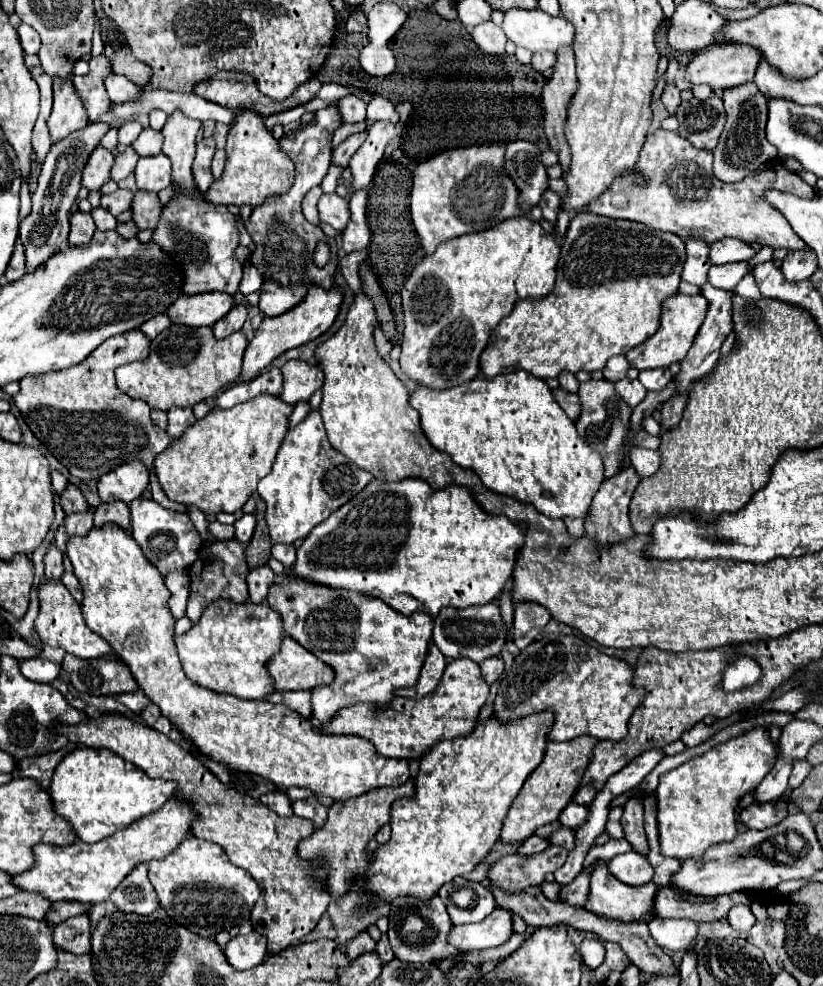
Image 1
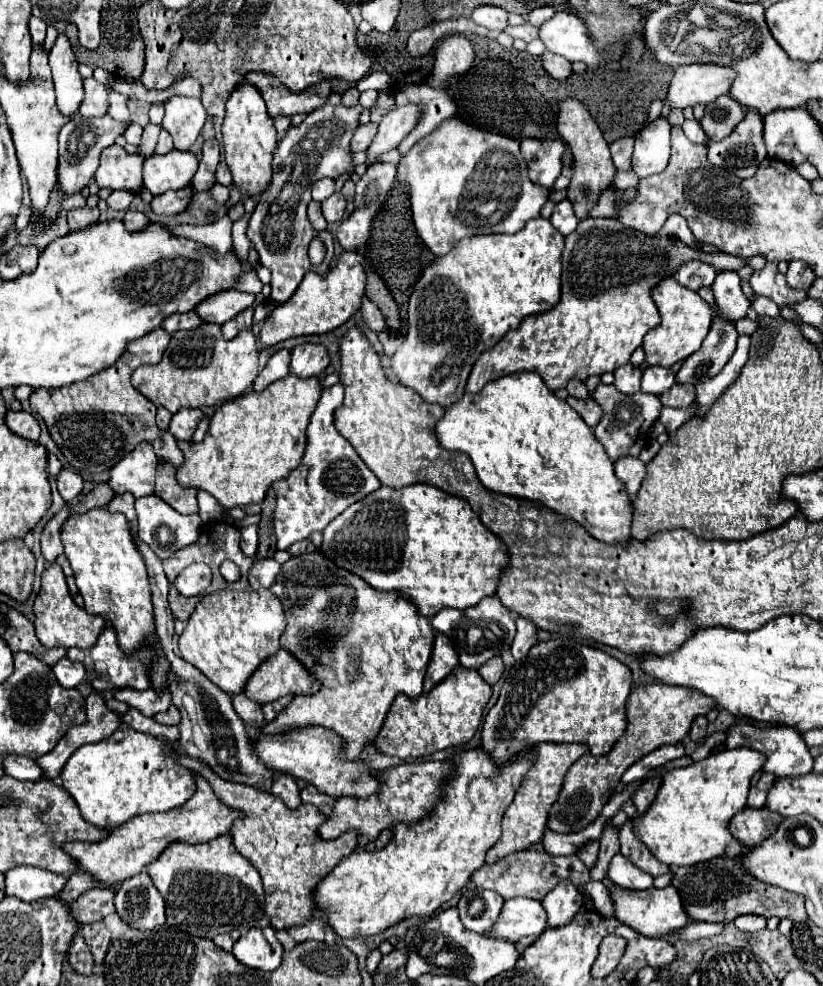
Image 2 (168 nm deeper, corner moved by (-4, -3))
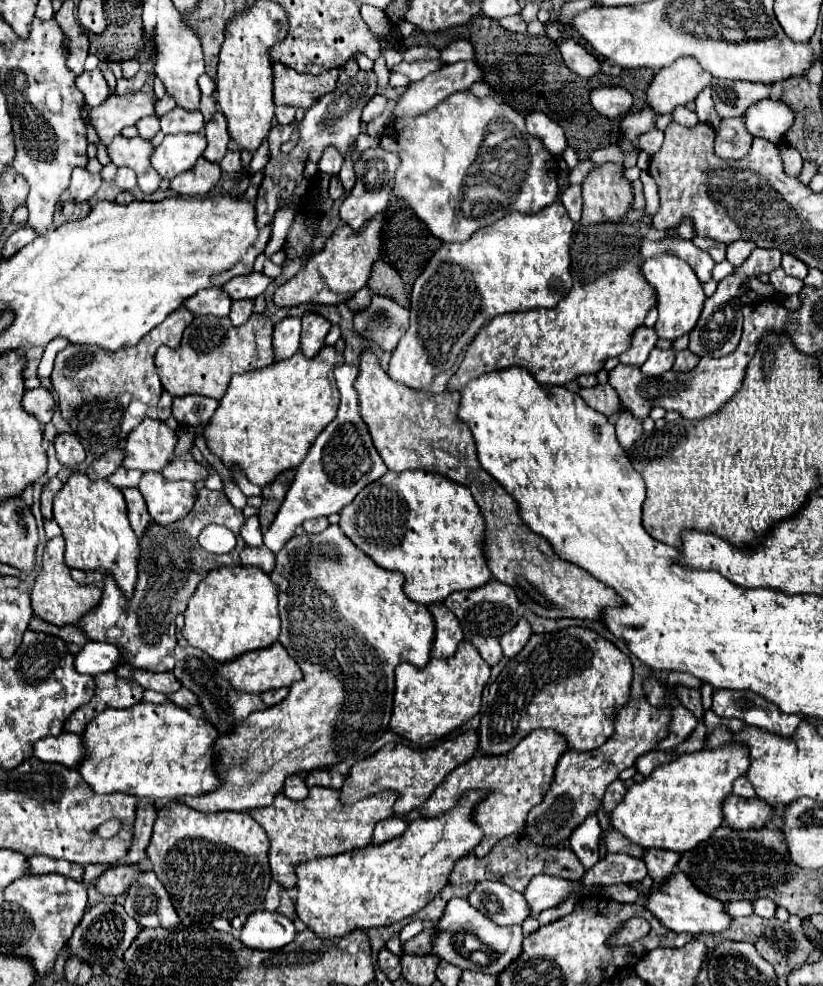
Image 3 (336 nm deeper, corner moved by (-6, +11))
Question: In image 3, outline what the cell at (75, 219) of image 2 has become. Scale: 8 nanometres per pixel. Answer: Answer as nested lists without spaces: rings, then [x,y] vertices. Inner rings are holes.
[[[75,169],[73,175],[71,175],[71,197],[77,201],[77,203],[83,203],[83,201],[89,201],[97,189],[101,187],[101,177],[99,173],[87,173],[87,169]]]

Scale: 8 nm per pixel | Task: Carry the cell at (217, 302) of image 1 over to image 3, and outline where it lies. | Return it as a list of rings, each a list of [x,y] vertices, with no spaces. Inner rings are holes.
[[[251,273],[251,275],[243,275],[243,277],[235,277],[231,279],[227,285],[223,285],[223,291],[235,301],[235,299],[255,299],[257,295],[261,295],[267,285],[271,283],[271,279],[263,273]]]

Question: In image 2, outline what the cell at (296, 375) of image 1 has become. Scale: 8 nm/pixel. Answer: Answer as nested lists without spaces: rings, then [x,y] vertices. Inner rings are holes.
[[[305,343],[305,345],[297,345],[293,349],[293,357],[291,357],[291,373],[297,377],[313,377],[323,373],[323,369],[329,365],[329,355],[327,355],[327,347],[325,345],[313,345],[313,343]]]

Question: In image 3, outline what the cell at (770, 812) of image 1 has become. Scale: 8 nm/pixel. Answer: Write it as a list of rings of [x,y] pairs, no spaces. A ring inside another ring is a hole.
[[[729,795],[723,801],[723,817],[731,829],[761,829],[771,823],[771,813],[775,809],[757,797],[743,799]]]

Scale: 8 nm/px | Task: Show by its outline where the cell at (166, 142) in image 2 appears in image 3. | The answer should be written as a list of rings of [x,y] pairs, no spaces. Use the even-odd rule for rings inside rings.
[[[175,107],[171,113],[161,117],[161,131],[165,135],[169,133],[197,133],[203,127],[203,115],[197,113],[187,113],[185,109]]]

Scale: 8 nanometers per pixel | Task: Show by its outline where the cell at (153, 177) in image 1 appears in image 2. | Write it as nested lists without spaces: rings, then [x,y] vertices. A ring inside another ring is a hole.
[[[173,151],[165,155],[151,155],[145,159],[143,183],[153,195],[161,195],[169,189],[181,189],[191,183],[197,171],[197,157],[191,151]]]

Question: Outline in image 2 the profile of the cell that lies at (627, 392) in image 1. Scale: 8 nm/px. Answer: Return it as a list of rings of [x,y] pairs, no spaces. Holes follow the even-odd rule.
[[[627,363],[615,371],[615,383],[613,385],[621,393],[637,393],[641,389],[639,379],[641,379],[641,369],[635,367],[633,363]]]

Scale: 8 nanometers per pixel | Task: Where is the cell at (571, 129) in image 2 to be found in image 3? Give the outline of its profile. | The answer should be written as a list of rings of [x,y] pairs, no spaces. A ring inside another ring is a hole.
[[[601,163],[583,181],[581,225],[623,219],[633,201],[631,181],[623,175],[621,163]]]

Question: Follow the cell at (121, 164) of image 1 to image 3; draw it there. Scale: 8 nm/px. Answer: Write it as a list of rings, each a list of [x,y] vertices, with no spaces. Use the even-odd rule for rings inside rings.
[[[165,95],[163,99],[157,99],[157,101],[155,101],[155,115],[157,115],[157,117],[163,117],[163,115],[169,113],[171,109],[175,109],[175,101],[173,101],[173,97]]]

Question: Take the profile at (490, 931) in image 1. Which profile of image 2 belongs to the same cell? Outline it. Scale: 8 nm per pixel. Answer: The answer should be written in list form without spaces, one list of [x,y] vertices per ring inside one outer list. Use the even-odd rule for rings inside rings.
[[[515,897],[505,901],[497,927],[493,927],[493,931],[487,935],[513,939],[517,943],[525,935],[539,937],[545,931],[545,927],[547,927],[547,913],[541,901],[529,897]]]

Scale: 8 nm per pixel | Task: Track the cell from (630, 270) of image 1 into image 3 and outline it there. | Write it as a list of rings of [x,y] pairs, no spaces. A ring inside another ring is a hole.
[[[623,219],[589,227],[577,225],[571,239],[573,287],[569,295],[553,309],[507,313],[487,323],[451,377],[449,391],[461,391],[471,379],[509,365],[527,367],[543,385],[565,385],[583,373],[597,373],[609,357],[625,353],[635,329],[657,305],[655,289],[641,275],[639,243],[643,243],[643,235]]]

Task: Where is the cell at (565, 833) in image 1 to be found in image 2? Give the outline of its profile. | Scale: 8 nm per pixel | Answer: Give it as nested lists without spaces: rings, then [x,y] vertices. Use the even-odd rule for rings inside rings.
[[[593,841],[593,843],[587,843],[585,847],[581,847],[581,851],[577,853],[577,857],[591,869],[591,867],[595,867],[597,853],[599,853],[599,841]]]

